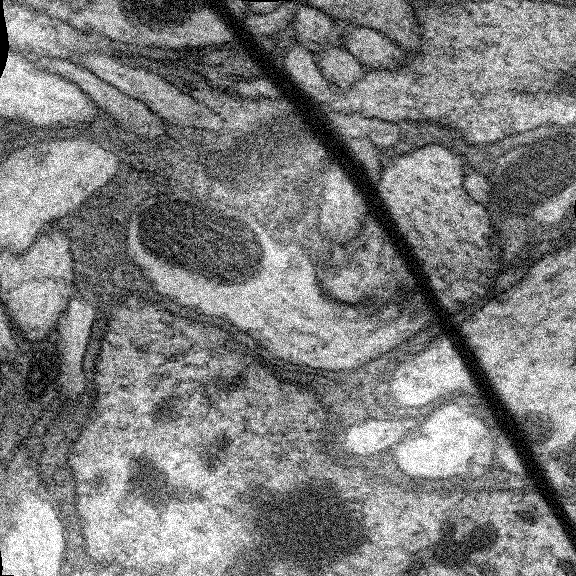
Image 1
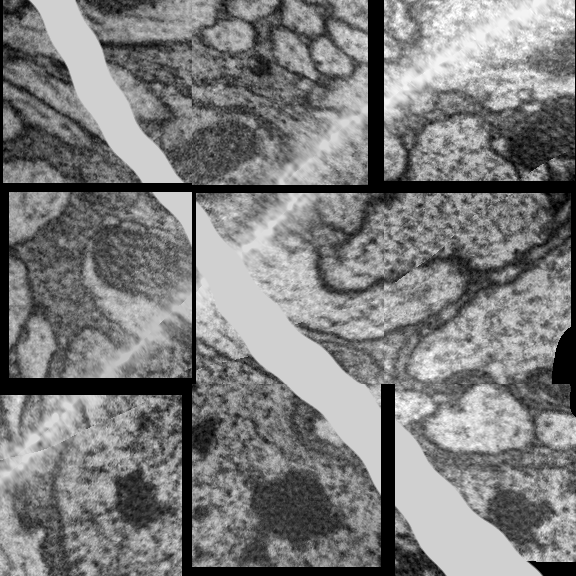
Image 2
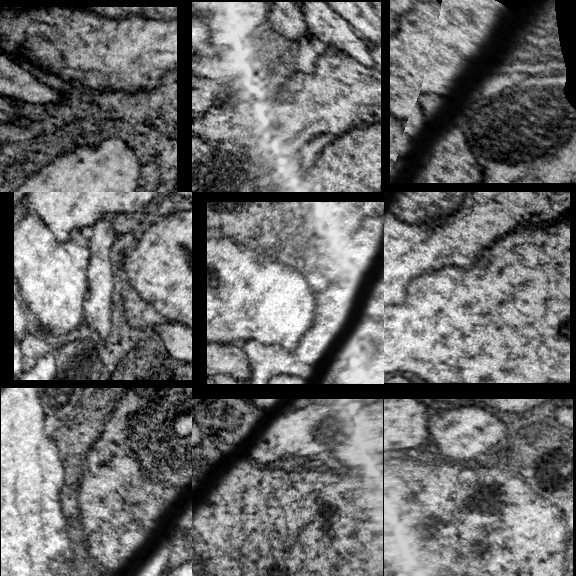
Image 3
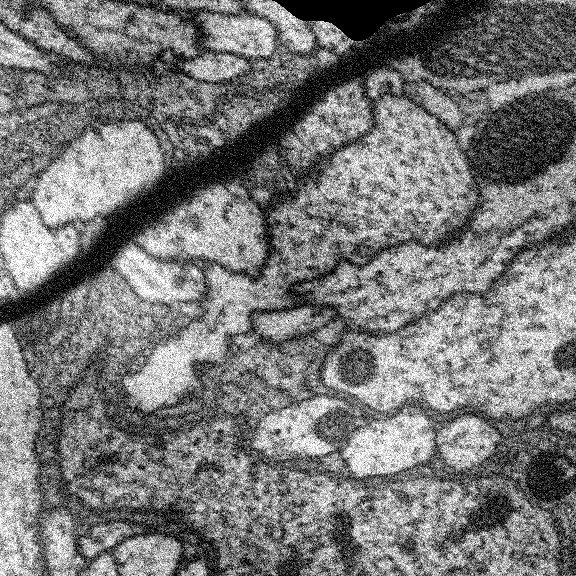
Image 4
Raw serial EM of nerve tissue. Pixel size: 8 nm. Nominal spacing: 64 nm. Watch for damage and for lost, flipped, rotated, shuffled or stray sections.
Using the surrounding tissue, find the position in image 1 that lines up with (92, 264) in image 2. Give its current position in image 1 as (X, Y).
(138, 232)

